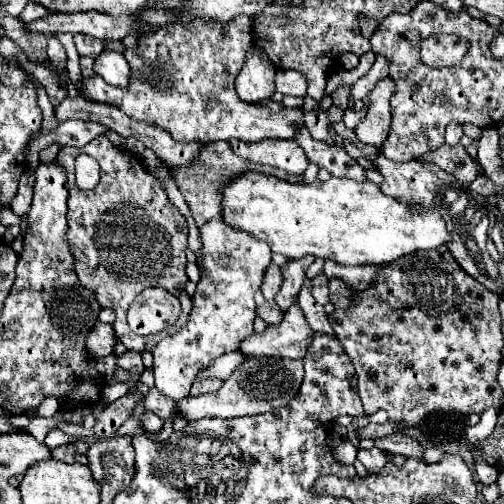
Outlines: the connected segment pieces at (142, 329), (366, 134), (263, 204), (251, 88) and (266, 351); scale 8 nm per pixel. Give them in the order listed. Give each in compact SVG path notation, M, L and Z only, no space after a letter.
M145 288L127 313L127 322L135 334L155 334L171 326L181 312L181 304L165 288Z
M391 76L381 78L377 82L377 86L371 90L371 94L367 96L367 118L363 118L357 126L355 126L355 134L361 142L371 144L371 146L381 146L383 140L387 138L389 132L389 124L391 124L391 108L389 108L389 100L395 94L395 80Z
M245 172L237 180L233 180L223 192L223 214L227 224L251 232L259 240L267 242L273 252L283 254L285 258L303 258L307 254L315 258L331 258L339 264L389 264L417 250L435 250L447 246L451 242L451 234L445 228L445 220L439 216L435 208L411 208L411 204L403 204L397 198L385 196L381 188L371 182L357 182L351 178L335 178L331 176L327 182L287 182L273 176Z
M251 46L235 80L235 90L239 98L243 102L259 102L271 98L271 94L275 92L275 70L277 68L271 64L271 60L267 60L267 54L263 54L261 48Z
M297 304L291 306L291 310L285 312L283 320L279 324L271 324L265 328L265 332L257 334L253 332L249 338L245 338L239 344L239 352L245 358L267 358L267 356L279 356L279 358L291 358L301 360L305 356L311 328Z

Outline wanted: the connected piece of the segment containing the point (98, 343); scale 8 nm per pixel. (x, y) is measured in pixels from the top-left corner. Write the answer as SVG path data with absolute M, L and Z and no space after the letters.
M97 322L86 337L87 350L95 359L111 354L115 344L117 344L117 340L113 336L113 326L103 324L103 322Z

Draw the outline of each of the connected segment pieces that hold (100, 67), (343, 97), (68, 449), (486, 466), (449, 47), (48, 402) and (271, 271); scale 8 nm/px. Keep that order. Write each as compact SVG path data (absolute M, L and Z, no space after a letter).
M115 50L101 52L99 58L95 58L93 70L97 76L101 76L105 82L109 82L113 86L119 86L119 88L129 86L131 68L121 52L115 52Z
M341 84L341 86L333 92L333 104L339 106L339 108L347 108L349 92L351 92L351 86L349 86L349 84Z
M73 444L57 446L57 448L53 448L51 452L53 452L53 458L55 458L55 460L61 460L61 462L65 462L65 464L87 464L87 456L85 456L85 454L79 454Z
M479 452L473 454L473 460L475 460L475 472L477 472L477 478L481 484L493 484L497 478L499 478L499 470L495 466L491 466L489 462L483 460L483 456Z
M433 34L421 44L421 60L431 68L459 64L465 52L467 52L467 40L459 36Z
M47 396L45 400L43 400L43 404L39 404L39 408L37 408L37 414L39 416L53 416L55 412L59 410L59 400L53 396Z
M271 262L269 268L265 270L265 278L263 278L263 284L261 284L261 292L263 292L265 300L273 300L275 292L277 292L279 286L281 286L281 280L283 280L283 278L281 278L279 266L277 266L275 262Z

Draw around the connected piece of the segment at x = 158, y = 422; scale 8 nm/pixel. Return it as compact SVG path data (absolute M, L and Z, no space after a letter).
M143 412L137 418L137 422L139 422L141 428L153 428L153 434L157 434L163 428L163 420L159 416L155 416L153 412Z

